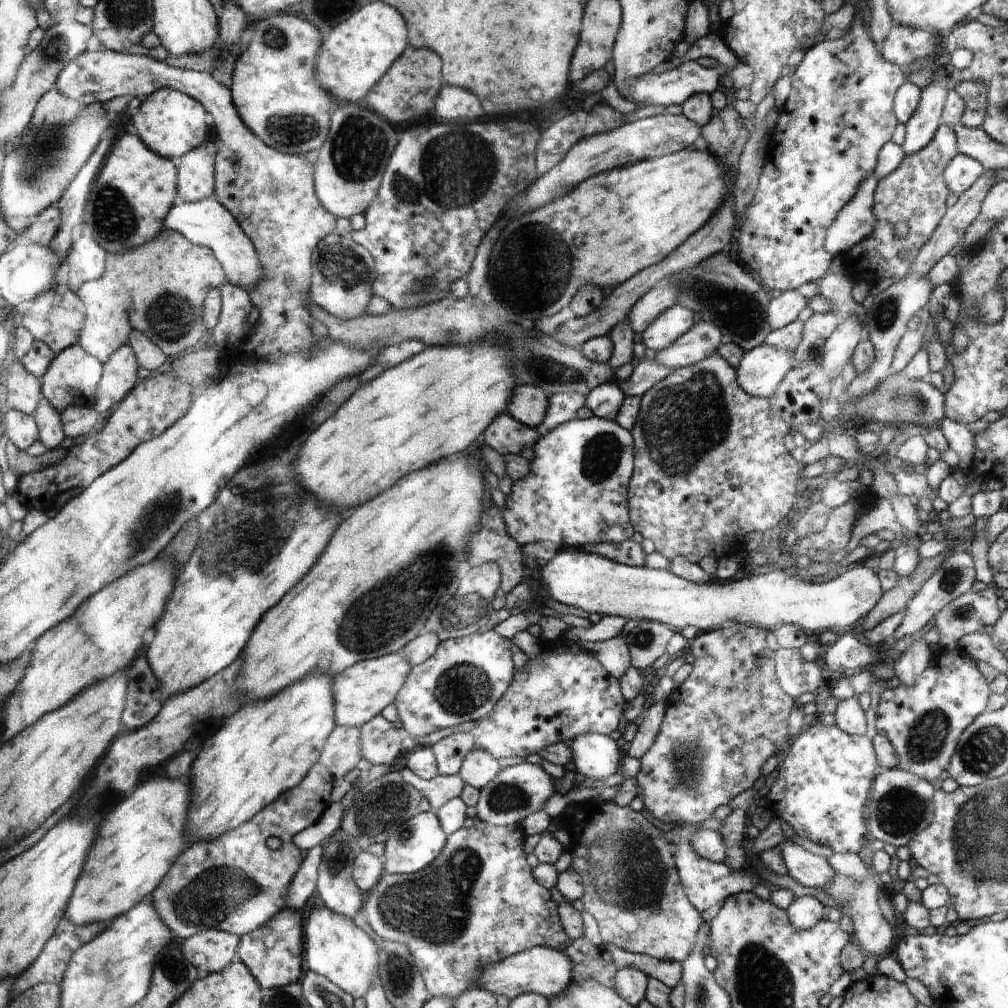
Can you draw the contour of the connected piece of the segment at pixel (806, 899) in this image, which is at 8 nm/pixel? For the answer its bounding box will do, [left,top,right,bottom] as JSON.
[785,892,827,930]

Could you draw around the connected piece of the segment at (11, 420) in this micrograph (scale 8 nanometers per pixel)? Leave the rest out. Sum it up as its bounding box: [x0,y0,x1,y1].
[6,409,40,450]

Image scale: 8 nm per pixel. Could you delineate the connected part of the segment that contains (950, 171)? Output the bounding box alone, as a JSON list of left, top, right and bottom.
[944,153,984,196]

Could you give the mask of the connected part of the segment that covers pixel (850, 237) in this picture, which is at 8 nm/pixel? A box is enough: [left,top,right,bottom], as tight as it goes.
[826,176,877,253]

